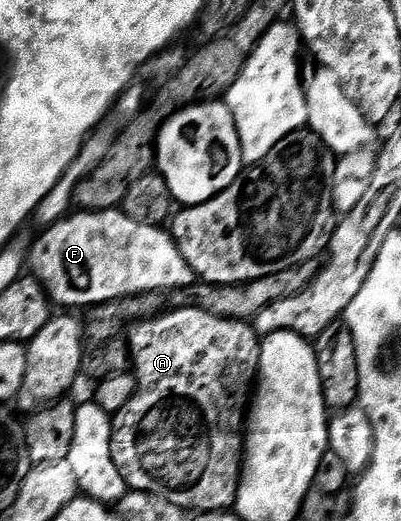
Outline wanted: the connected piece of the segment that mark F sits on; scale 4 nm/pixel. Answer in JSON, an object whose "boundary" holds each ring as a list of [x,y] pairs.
{"boundary":[[[119,208],[72,213],[48,226],[39,236],[31,250],[29,246],[29,270],[38,278],[52,303],[56,307],[63,306],[59,308],[90,308],[99,306],[102,302],[129,298],[133,294],[181,290],[194,286],[197,282],[193,268],[189,266],[185,256],[181,256],[174,238],[166,229],[133,220]]]}

